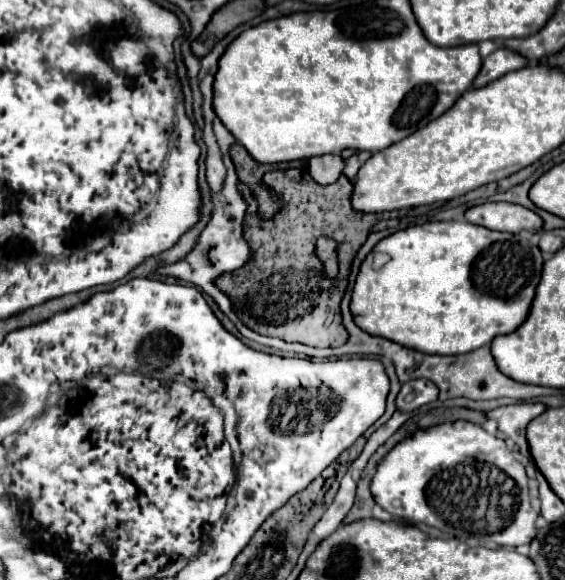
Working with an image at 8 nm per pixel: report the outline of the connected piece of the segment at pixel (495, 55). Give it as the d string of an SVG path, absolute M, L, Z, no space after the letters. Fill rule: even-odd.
M499 47L497 51L493 51L489 57L483 59L483 67L481 67L481 73L477 75L473 87L485 87L487 83L503 77L505 73L509 71L515 71L515 69L523 69L529 61L513 51L513 49L507 49L507 47Z

